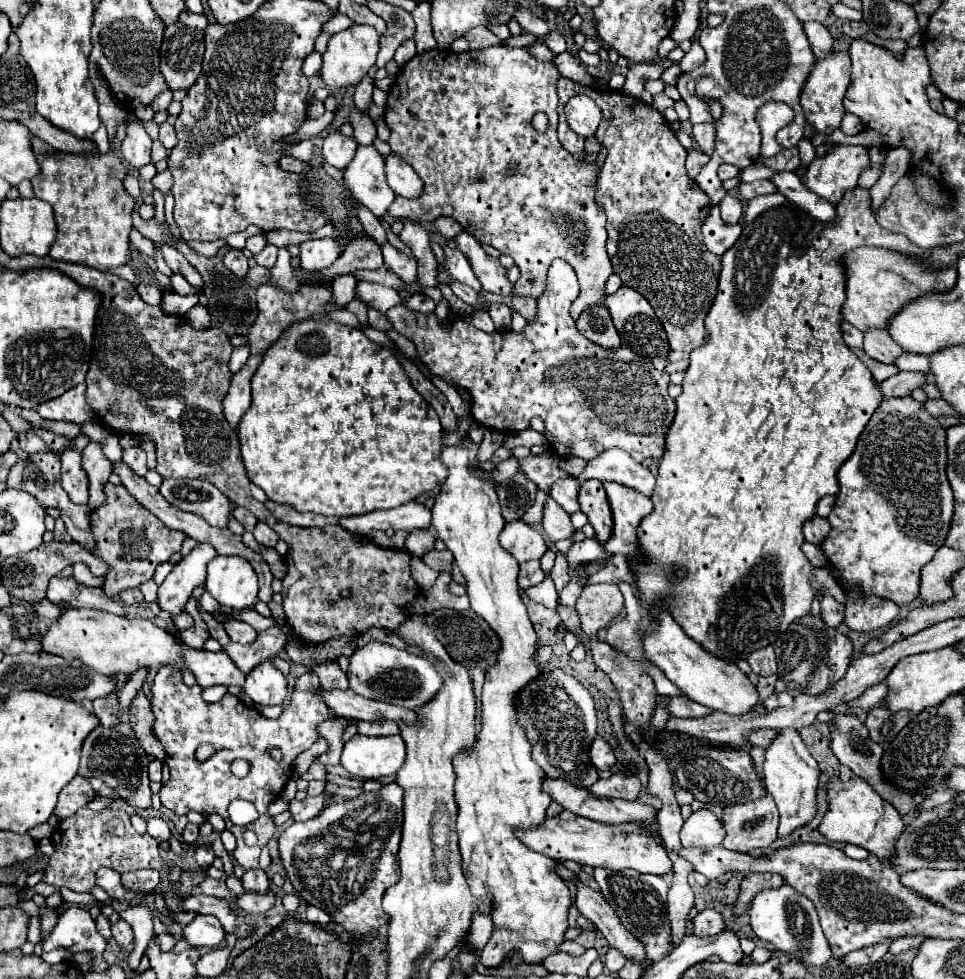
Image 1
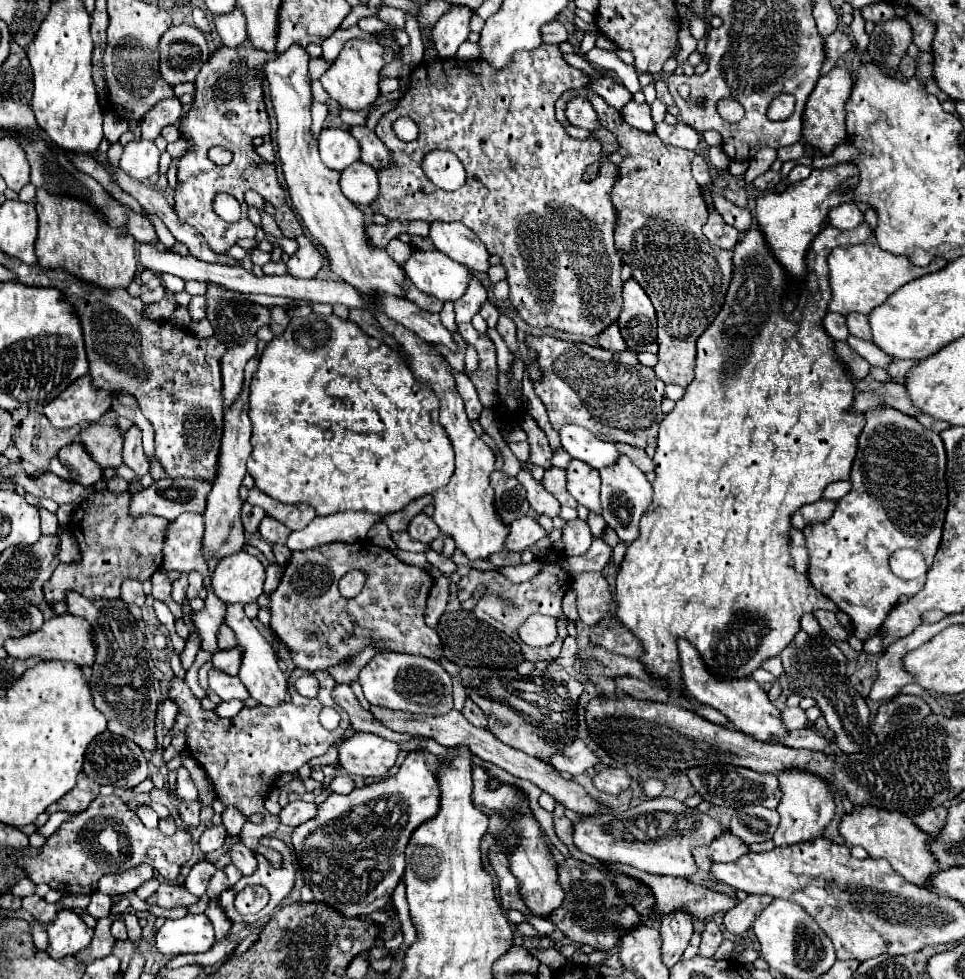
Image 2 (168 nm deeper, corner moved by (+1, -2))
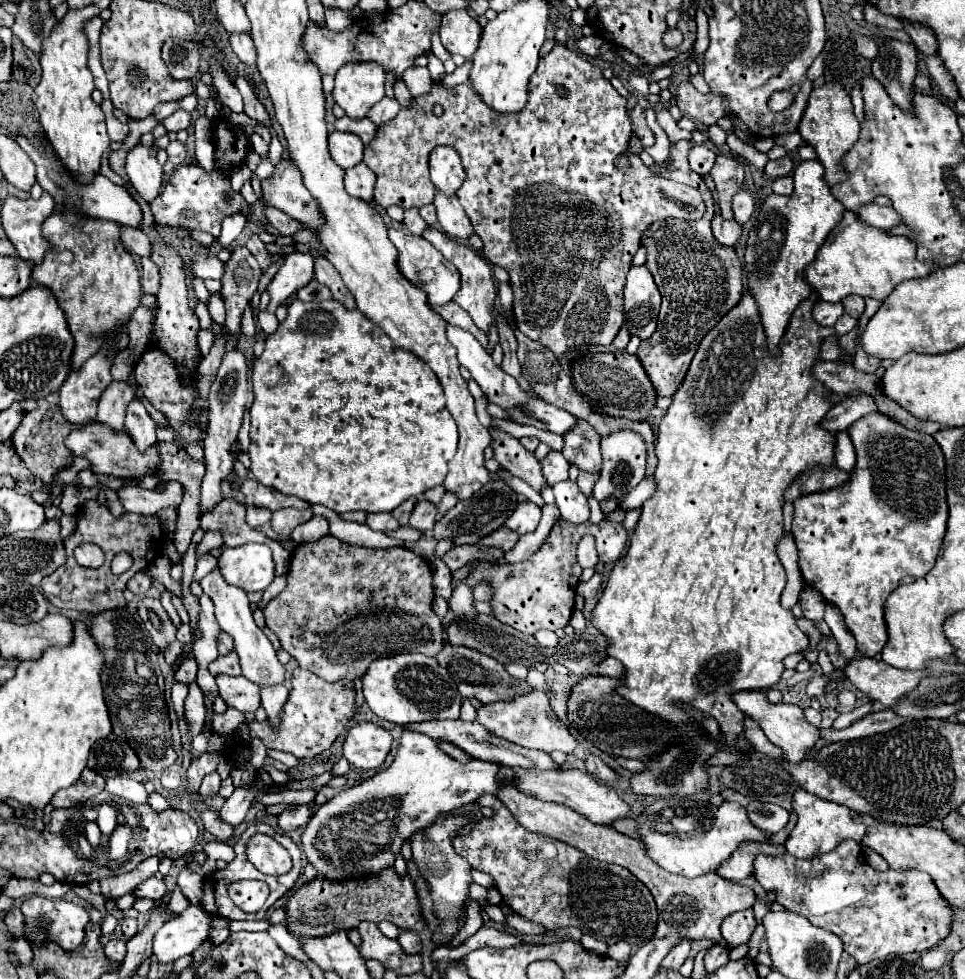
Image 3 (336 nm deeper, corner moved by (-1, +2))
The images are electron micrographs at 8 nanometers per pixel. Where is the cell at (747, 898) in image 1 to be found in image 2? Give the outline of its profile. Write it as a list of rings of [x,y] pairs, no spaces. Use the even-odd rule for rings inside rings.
[[[749,893],[743,901],[737,901],[733,909],[729,909],[723,917],[723,925],[733,935],[743,935],[753,925],[755,917],[773,901],[771,895],[753,895]]]

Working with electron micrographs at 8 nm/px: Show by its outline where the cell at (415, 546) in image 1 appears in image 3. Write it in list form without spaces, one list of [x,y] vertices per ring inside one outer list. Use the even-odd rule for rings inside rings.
[[[419,497],[413,513],[411,513],[411,521],[409,525],[423,531],[423,533],[429,533],[435,525],[435,519],[437,519],[437,505],[433,505],[431,501],[427,501],[425,497]]]

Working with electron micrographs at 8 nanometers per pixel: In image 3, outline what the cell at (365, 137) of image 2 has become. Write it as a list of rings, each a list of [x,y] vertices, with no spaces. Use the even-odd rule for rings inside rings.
[[[341,117],[341,119],[337,119],[337,121],[333,123],[333,127],[335,127],[337,131],[347,129],[347,131],[351,131],[351,133],[359,135],[359,139],[361,139],[365,145],[373,141],[375,131],[377,131],[377,127],[375,127],[367,117],[365,117],[365,119],[359,119],[359,121],[349,119],[349,117]]]

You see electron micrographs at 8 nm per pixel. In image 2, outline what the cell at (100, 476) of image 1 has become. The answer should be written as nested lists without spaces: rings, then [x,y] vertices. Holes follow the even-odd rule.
[[[109,411],[99,421],[91,423],[87,429],[81,431],[81,443],[85,451],[93,457],[93,461],[101,465],[101,469],[121,465],[123,437],[115,423],[117,413]]]

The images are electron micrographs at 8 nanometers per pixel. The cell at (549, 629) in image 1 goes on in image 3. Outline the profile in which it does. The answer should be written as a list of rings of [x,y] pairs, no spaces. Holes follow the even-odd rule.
[[[557,519],[549,539],[527,561],[521,561],[515,565],[499,565],[499,567],[487,561],[473,561],[475,569],[465,581],[469,581],[473,587],[483,579],[491,581],[495,587],[495,597],[491,601],[495,617],[501,623],[511,625],[521,633],[535,635],[539,629],[549,629],[549,631],[565,629],[575,607],[575,595],[573,595],[573,581],[577,583],[575,547],[585,533],[595,535],[597,549],[601,549],[603,563],[615,563],[621,559],[629,539],[629,533],[623,527],[623,523],[611,523],[603,519],[599,523],[587,521],[581,525],[573,525],[573,523],[567,523],[565,519]],[[573,571],[575,571],[575,577],[573,577]]]

